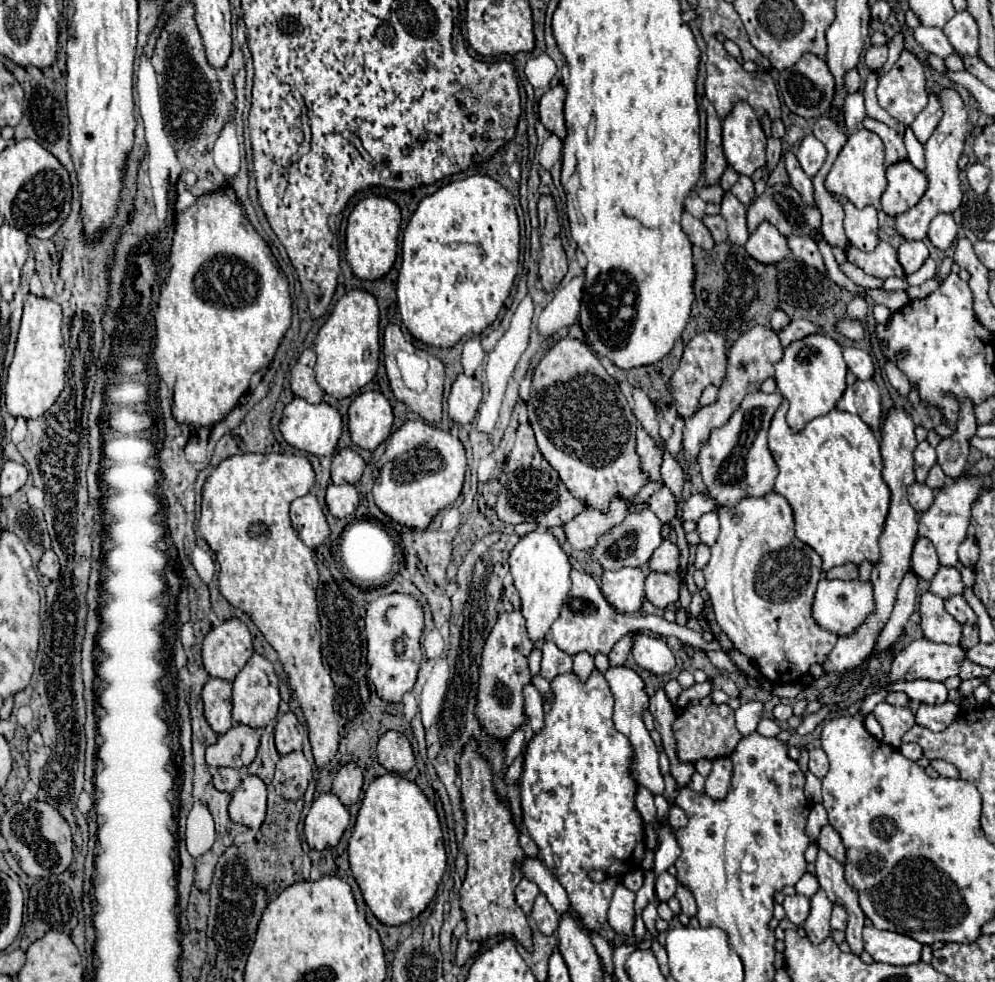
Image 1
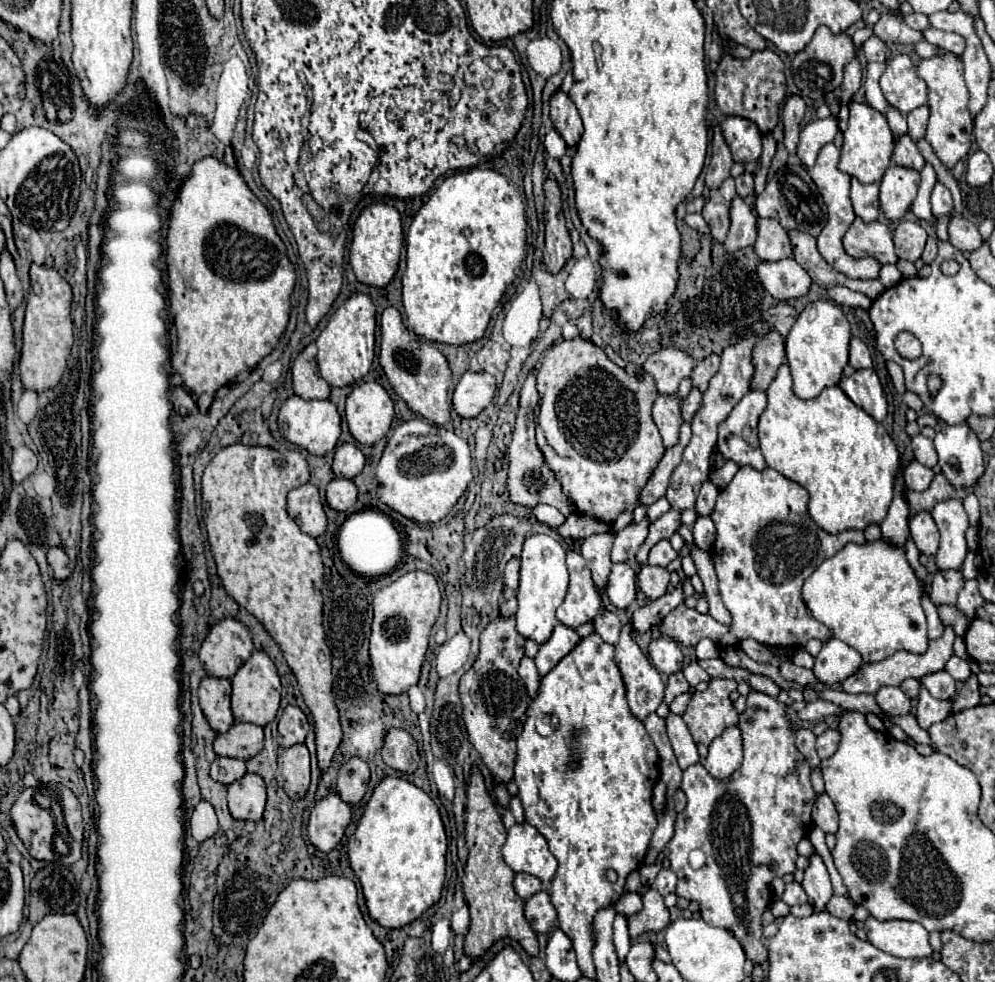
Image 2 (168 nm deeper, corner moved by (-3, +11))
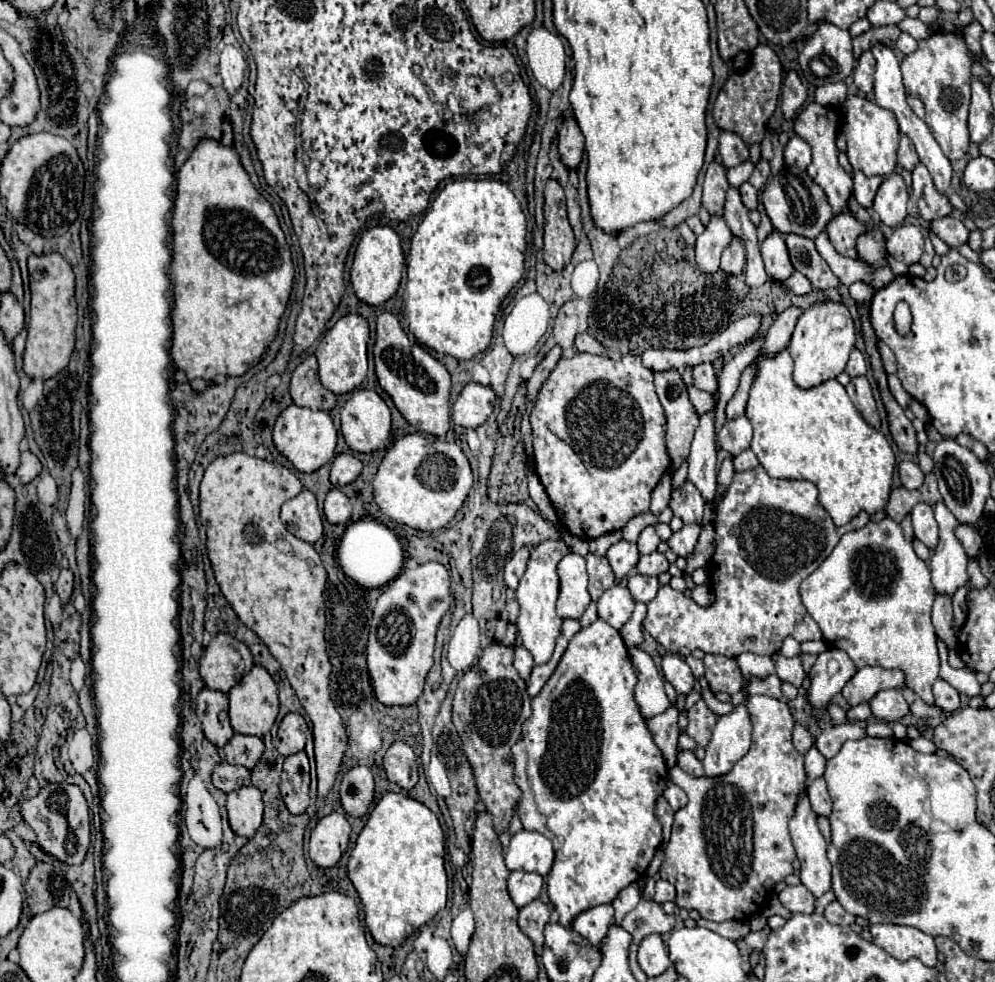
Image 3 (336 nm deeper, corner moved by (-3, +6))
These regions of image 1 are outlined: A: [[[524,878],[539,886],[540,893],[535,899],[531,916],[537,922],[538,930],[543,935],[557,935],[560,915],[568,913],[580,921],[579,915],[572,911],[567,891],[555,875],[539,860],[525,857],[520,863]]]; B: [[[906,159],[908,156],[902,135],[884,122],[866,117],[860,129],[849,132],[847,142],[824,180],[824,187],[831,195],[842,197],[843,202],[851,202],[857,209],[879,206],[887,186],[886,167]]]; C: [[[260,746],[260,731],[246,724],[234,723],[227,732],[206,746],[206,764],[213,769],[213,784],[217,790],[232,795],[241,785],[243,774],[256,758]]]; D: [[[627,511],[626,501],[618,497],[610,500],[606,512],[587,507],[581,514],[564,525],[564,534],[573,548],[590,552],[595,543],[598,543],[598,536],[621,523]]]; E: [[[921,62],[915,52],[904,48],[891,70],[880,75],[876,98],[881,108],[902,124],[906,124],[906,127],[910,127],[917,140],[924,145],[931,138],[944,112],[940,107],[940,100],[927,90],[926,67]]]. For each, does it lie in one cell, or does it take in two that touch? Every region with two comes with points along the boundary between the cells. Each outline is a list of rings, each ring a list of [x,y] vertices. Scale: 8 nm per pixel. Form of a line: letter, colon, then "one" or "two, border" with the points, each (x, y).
A: two, border (540, 893), (550, 904), (560, 914)
B: two, border (862, 127), (872, 131), (882, 141), (883, 163), (886, 166)
C: two, border (213, 769), (227, 766), (241, 770)
D: one
E: two, border (931, 93), (928, 96), (926, 105), (914, 118), (910, 126)

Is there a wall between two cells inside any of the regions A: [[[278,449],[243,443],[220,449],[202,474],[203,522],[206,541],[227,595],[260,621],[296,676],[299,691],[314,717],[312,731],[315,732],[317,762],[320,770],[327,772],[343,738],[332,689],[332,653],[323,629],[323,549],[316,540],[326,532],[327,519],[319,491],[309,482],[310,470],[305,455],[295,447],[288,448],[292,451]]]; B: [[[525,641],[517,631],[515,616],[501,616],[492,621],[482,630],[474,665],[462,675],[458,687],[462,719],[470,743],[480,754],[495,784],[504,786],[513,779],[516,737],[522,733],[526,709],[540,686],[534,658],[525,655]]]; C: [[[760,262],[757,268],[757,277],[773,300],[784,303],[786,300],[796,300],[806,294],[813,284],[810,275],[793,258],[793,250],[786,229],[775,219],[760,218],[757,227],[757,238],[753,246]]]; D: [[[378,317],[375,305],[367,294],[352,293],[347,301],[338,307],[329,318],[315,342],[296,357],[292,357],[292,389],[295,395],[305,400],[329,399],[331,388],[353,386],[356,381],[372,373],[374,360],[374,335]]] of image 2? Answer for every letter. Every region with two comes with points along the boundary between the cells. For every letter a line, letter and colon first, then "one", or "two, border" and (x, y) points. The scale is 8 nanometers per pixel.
A: two, border (308, 482), (294, 487), (286, 495), (286, 511), (304, 532), (315, 539)
B: two, border (524, 654), (516, 669), (530, 698)
C: two, border (792, 257), (789, 256), (774, 261), (760, 261)
D: two, border (315, 342), (319, 375), (330, 388)

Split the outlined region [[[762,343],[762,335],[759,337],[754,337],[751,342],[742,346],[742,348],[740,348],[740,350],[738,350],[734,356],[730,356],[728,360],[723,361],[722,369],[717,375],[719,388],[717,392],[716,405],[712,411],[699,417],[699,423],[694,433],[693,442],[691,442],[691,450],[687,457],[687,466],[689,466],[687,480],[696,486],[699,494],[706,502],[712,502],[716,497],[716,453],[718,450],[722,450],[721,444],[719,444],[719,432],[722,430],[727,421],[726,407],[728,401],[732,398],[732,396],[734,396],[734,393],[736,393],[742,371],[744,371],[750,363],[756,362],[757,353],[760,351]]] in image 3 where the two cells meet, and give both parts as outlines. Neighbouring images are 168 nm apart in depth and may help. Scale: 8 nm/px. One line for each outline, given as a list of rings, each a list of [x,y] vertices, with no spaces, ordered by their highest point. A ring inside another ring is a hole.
[[[763,336],[754,337],[751,342],[745,344],[728,360],[723,361],[722,369],[717,375],[719,388],[717,392],[717,399],[714,416],[714,434],[716,450],[722,450],[719,444],[719,432],[726,424],[726,407],[728,401],[734,396],[739,385],[739,380],[742,371],[748,367],[750,363],[756,362],[757,353],[762,347]]]
[[[715,409],[699,417],[687,457],[687,480],[696,486],[706,502],[714,501],[717,489],[714,412]]]

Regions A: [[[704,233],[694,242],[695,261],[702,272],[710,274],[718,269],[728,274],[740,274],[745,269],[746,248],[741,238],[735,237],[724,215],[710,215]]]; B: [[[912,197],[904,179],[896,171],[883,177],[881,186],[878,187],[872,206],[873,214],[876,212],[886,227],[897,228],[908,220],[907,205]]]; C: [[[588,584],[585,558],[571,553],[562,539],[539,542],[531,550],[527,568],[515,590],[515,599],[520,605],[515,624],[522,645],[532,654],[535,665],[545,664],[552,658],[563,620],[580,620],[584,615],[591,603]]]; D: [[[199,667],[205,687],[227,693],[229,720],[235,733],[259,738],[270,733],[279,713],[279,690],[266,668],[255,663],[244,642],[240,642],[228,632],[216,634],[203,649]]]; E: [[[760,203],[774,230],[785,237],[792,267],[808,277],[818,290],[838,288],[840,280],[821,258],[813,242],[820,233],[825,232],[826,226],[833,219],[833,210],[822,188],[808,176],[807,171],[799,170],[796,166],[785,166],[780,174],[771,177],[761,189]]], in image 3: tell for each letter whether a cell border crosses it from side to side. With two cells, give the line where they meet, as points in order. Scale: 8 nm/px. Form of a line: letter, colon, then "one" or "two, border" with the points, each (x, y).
A: two, border (734, 236), (720, 254), (719, 268)
B: one
C: two, border (570, 553), (556, 566), (558, 594), (555, 613), (562, 620)
D: two, border (254, 662), (253, 666), (227, 693)
E: two, border (784, 236), (792, 232), (808, 237), (812, 241)

